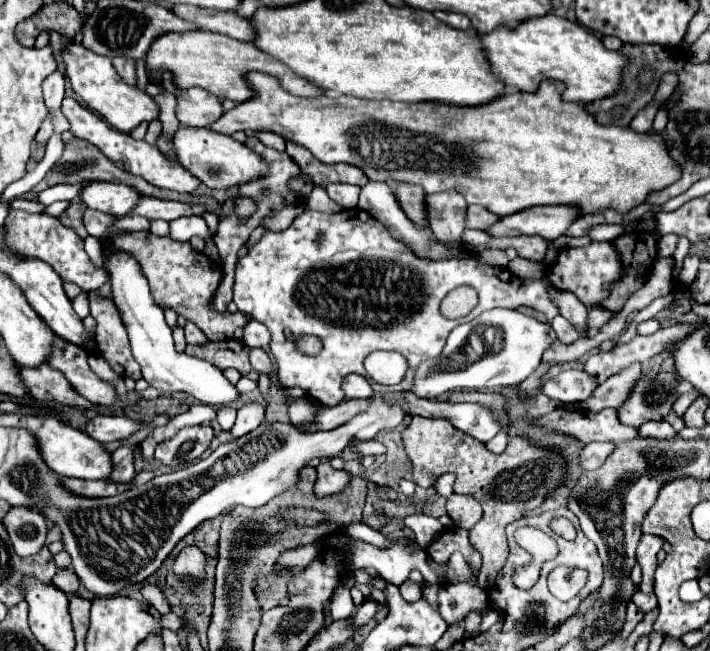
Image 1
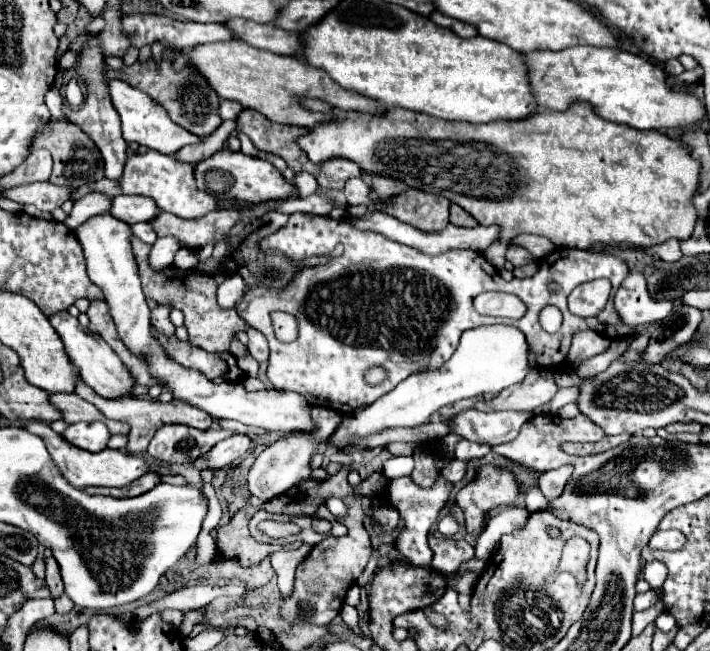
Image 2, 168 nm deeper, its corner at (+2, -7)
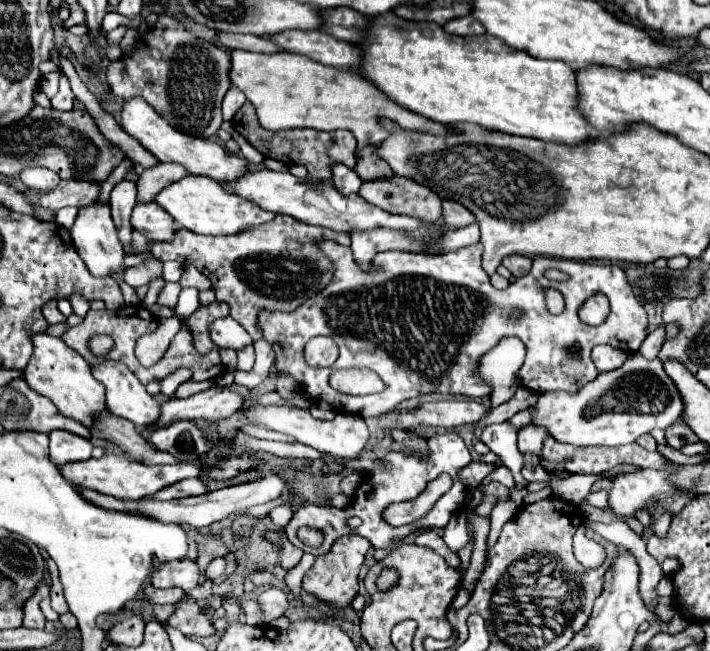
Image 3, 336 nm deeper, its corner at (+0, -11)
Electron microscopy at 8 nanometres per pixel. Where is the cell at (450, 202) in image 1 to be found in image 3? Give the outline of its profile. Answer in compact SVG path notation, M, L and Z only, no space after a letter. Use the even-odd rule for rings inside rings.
M399 175L375 183L363 183L359 195L387 213L407 215L423 223L437 223L443 217L443 201L429 187L421 187Z

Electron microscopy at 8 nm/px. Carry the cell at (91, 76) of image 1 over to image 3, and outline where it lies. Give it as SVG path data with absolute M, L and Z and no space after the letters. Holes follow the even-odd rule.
M133 97L133 99L127 99L123 103L121 127L131 137L135 137L149 153L153 153L159 161L183 163L189 167L189 173L193 173L193 175L205 175L205 177L211 177L211 179L223 183L223 181L233 181L233 179L247 173L247 161L245 159L231 155L229 151L225 151L215 141L191 137L191 135L185 135L185 133L173 129L143 97Z

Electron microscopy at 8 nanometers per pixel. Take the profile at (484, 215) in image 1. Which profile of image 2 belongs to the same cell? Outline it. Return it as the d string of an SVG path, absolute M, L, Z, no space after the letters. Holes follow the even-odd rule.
M451 205L449 207L449 221L453 223L453 225L457 225L457 227L475 227L477 225L477 221L467 213L467 211L463 211L459 205Z

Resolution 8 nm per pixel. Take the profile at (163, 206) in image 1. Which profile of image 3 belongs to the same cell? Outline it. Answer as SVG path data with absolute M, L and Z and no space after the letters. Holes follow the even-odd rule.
M277 215L269 223L239 231L235 235L197 235L187 229L177 229L171 241L151 243L151 253L163 261L173 259L193 265L209 277L213 285L219 285L219 289L215 289L217 301L229 303L231 317L243 325L251 339L257 341L261 331L257 331L255 319L261 309L293 311L329 283L333 273L333 269L329 269L329 259L313 247L313 243L321 239L333 239L341 245L349 245L347 233L307 225L291 215Z

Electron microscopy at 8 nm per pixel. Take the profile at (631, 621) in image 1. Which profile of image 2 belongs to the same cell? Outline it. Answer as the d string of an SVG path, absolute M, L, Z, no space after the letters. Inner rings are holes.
M661 589L655 591L657 593L657 603L651 605L645 611L635 611L633 613L633 635L639 635L649 623L653 623L661 613L663 613L663 599L661 599Z

